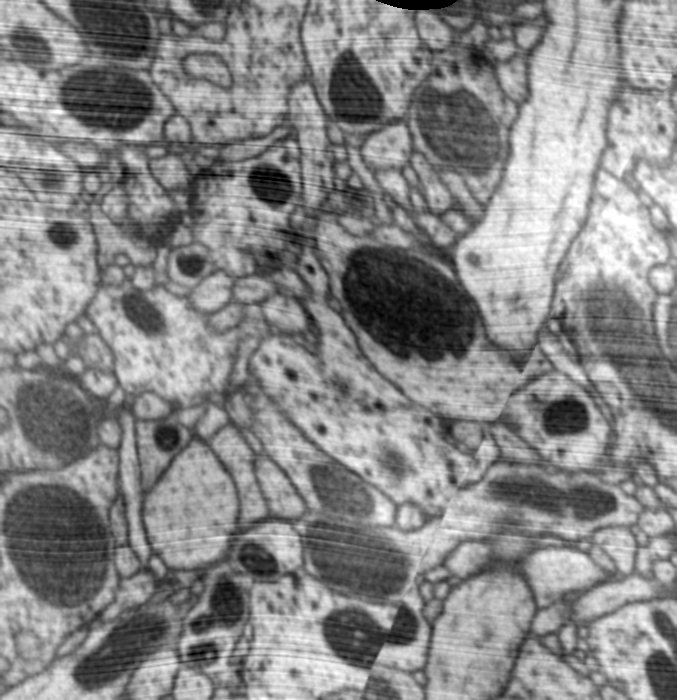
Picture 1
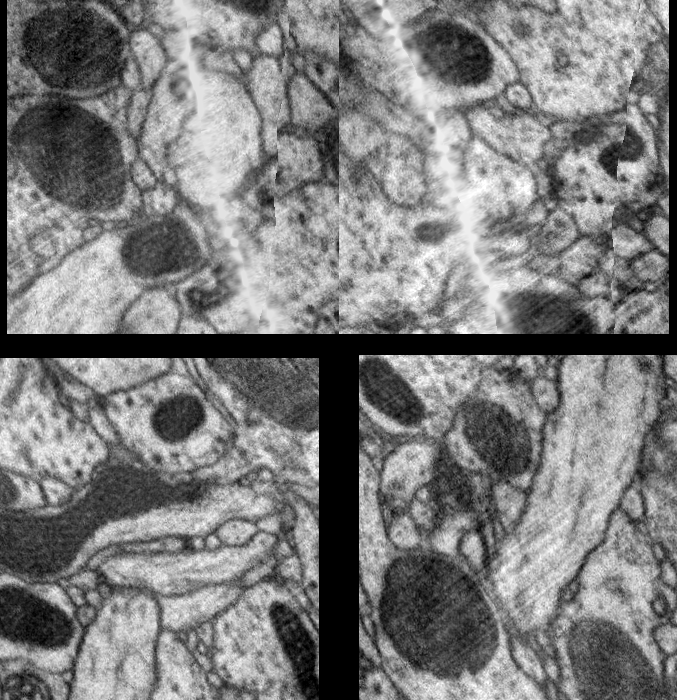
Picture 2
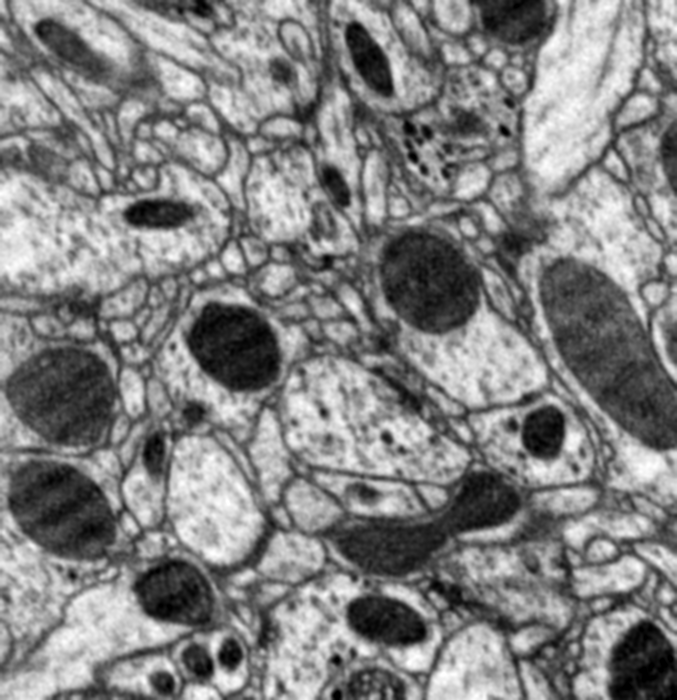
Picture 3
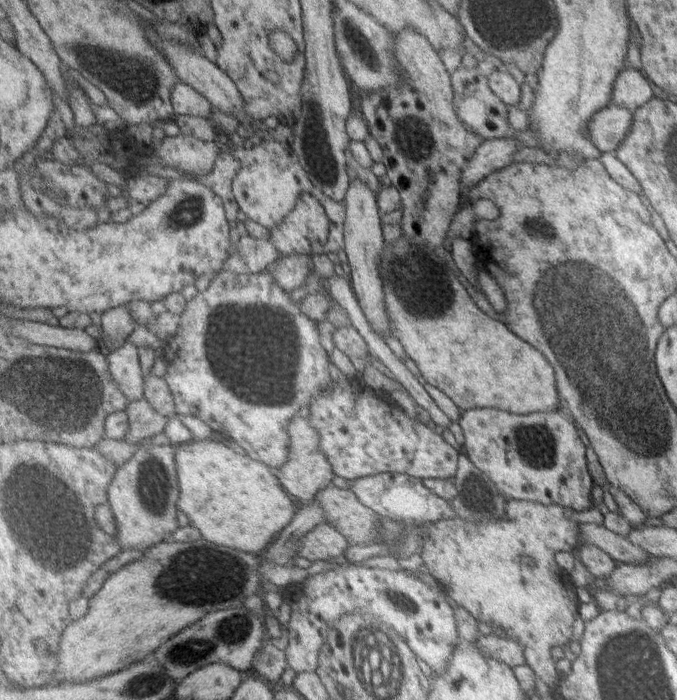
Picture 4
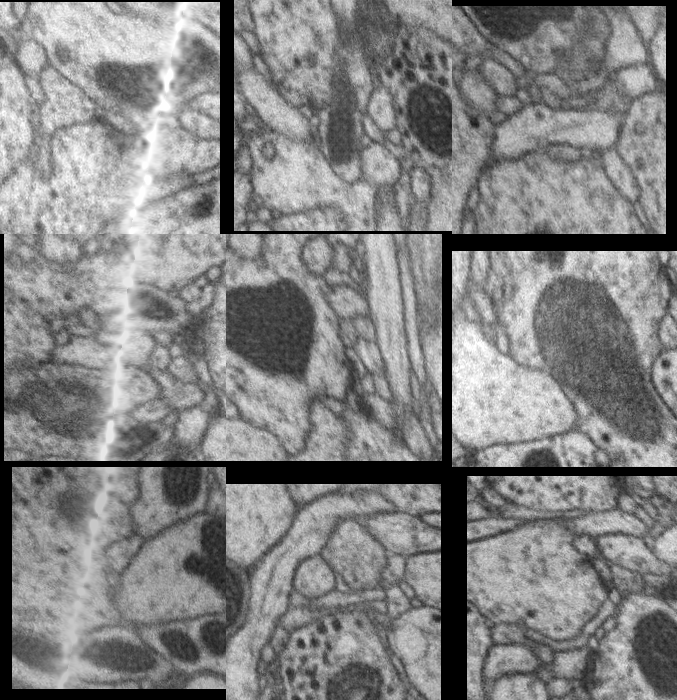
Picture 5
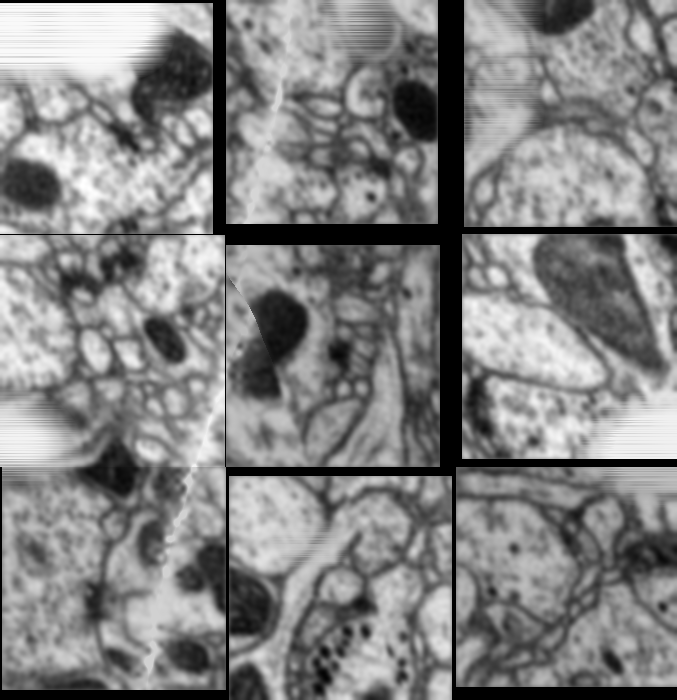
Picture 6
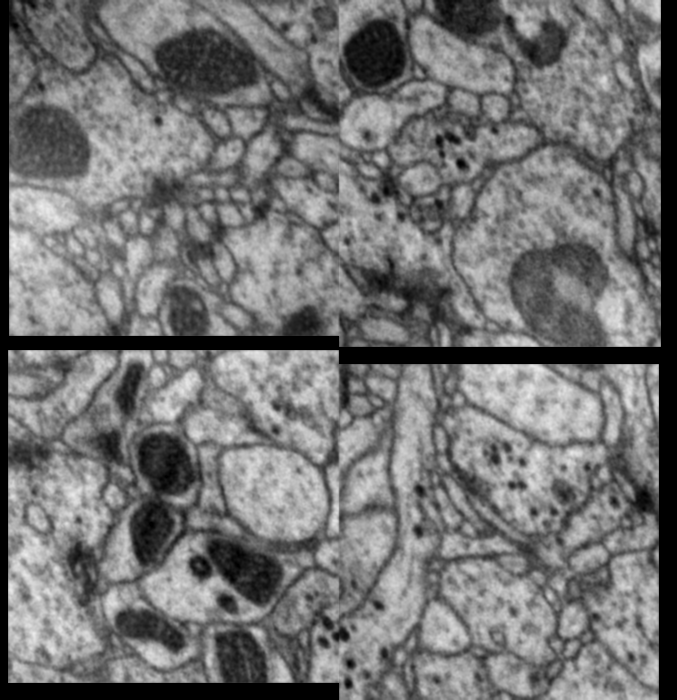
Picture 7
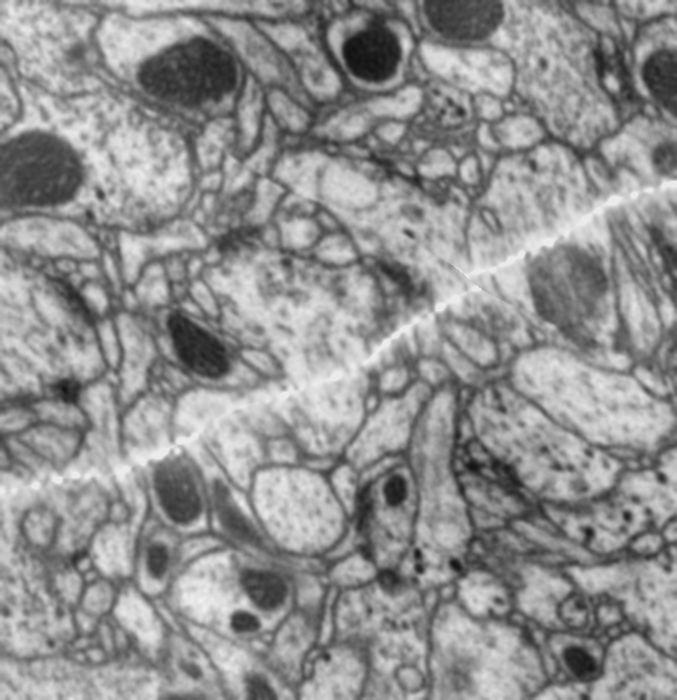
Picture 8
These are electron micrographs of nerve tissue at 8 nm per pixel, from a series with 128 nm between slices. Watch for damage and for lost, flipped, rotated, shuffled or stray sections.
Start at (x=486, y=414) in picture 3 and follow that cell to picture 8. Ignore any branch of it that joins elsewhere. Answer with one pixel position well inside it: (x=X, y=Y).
(x=553, y=461)

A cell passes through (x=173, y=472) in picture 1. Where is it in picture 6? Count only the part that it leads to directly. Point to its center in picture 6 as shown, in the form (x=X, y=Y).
(x=274, y=520)

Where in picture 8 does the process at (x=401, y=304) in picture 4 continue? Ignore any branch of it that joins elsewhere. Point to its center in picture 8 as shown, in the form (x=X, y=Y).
(x=613, y=409)

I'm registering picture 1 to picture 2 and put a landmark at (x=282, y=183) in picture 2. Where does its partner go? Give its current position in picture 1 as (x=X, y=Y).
(x=275, y=572)

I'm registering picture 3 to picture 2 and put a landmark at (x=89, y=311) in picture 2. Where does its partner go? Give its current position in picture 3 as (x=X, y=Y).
(x=91, y=653)

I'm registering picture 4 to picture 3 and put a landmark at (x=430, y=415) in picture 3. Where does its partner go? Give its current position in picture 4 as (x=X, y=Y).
(x=419, y=411)

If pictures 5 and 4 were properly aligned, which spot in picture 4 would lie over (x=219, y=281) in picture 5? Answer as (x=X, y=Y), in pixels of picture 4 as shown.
(x=211, y=295)

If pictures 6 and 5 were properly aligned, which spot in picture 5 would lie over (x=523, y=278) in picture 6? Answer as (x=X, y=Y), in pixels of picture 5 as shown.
(x=517, y=336)

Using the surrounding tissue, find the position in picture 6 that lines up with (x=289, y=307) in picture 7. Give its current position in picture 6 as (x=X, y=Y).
(x=264, y=310)

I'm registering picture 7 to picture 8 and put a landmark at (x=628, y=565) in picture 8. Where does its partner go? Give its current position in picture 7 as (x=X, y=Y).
(x=583, y=581)

